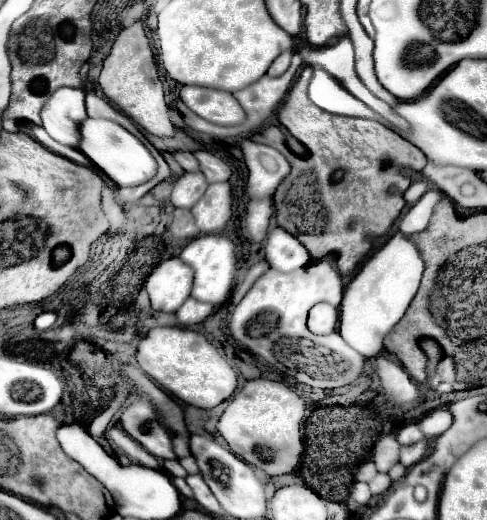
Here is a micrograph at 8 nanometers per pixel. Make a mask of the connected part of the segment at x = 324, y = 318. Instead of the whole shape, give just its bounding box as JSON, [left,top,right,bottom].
[308,304,338,334]

